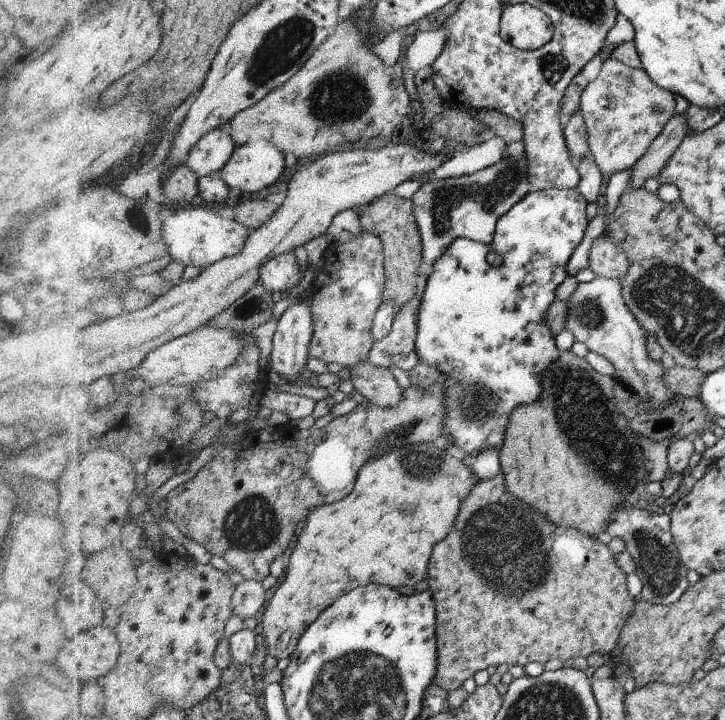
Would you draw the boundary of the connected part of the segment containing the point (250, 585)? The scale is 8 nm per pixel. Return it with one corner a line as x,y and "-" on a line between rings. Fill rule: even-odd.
252,579
245,580
237,587
233,598
235,604
235,614
245,618
254,618
256,614
266,606
268,602
268,592
262,586
262,582

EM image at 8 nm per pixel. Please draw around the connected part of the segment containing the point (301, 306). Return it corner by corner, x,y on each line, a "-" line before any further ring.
301,298
299,304
292,304
282,315
278,322
277,331
273,340
273,351
270,360
273,365
273,372
278,376
283,376
288,380
297,379
299,382
300,374
308,368
308,360
311,358
311,344
315,335
315,320
312,305
308,306

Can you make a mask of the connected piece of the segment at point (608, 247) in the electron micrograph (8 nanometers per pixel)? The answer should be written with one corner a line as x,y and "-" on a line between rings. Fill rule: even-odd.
602,234
592,245
589,267
596,277
620,280
629,271
629,260
621,248

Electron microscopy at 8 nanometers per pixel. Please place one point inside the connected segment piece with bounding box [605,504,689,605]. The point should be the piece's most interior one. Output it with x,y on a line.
647,536

